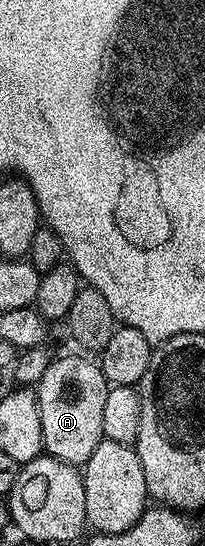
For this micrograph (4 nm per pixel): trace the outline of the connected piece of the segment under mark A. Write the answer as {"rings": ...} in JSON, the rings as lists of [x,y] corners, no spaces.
{"rings":[[[57,356],[50,360],[35,385],[45,440],[43,449],[48,456],[74,467],[84,466],[91,459],[95,447],[103,440],[103,403],[107,403],[110,388],[111,382],[103,375],[96,360]]]}

